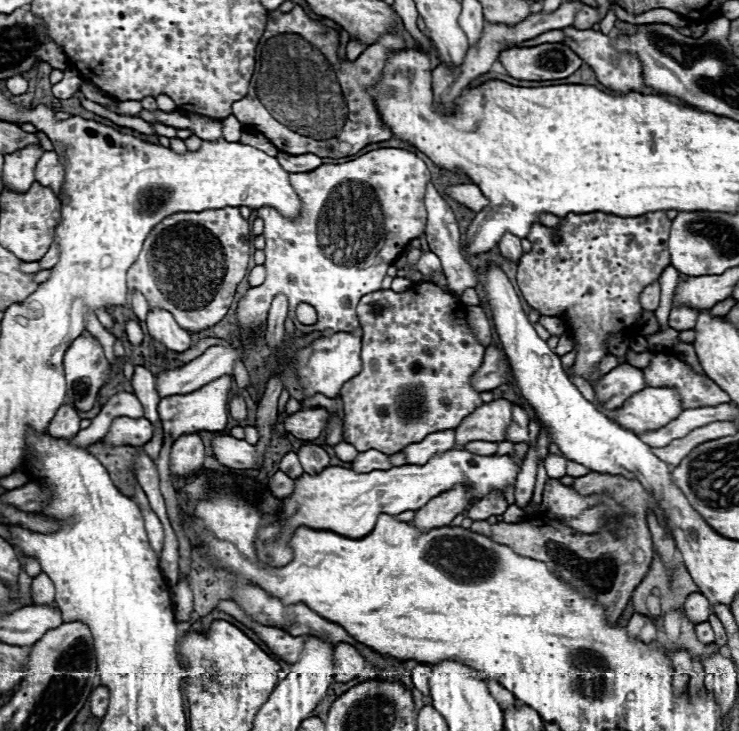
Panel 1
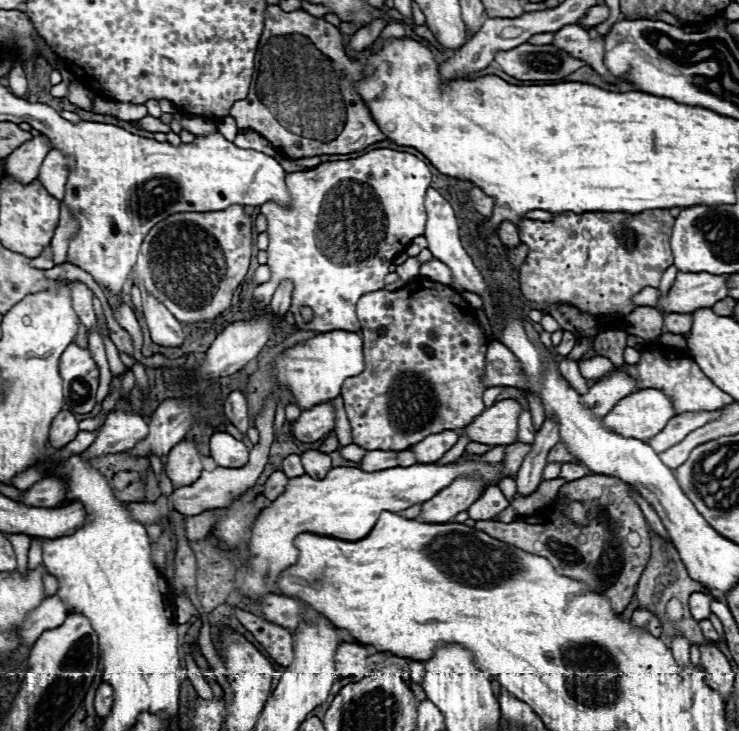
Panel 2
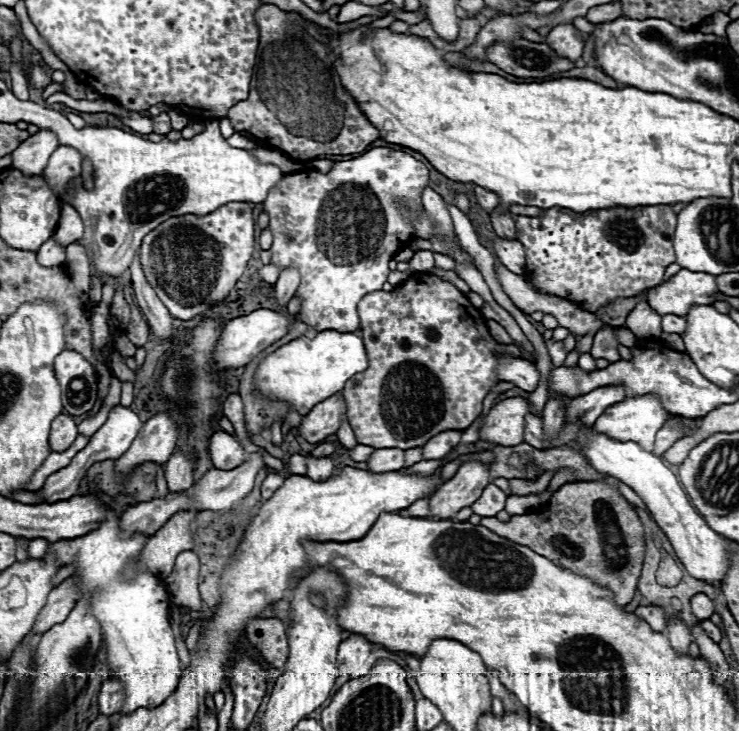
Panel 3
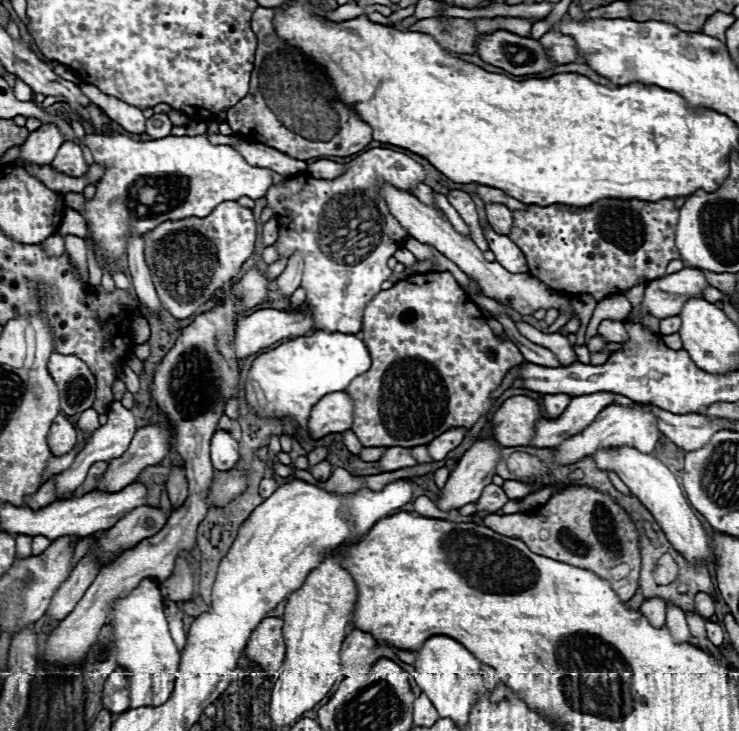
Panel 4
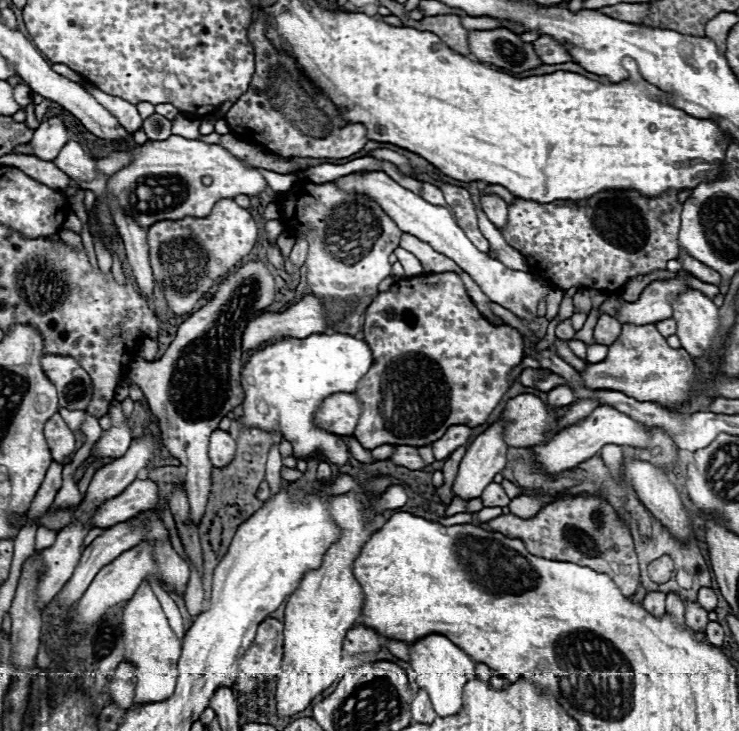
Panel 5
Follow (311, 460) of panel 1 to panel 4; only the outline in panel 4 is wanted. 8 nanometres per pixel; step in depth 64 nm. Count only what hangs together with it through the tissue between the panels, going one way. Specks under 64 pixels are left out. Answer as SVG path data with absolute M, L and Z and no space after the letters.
M324 460L324 462L316 464L310 472L312 472L312 476L314 476L316 480L322 480L322 482L324 482L324 480L328 480L328 478L330 478L332 468L330 468L330 462L326 462L326 460Z

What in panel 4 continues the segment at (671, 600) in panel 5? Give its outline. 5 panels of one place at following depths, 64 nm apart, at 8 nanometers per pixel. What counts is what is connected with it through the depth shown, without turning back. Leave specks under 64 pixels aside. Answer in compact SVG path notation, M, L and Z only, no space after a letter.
M668 604L666 624L670 626L670 632L674 634L674 638L678 638L678 640L688 640L690 638L690 630L688 630L688 624L686 624L686 614L680 606Z

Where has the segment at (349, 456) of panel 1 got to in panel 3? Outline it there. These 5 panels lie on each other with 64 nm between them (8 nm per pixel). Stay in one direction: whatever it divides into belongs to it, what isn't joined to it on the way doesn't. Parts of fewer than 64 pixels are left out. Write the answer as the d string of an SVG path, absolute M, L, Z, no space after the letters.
M358 444L356 448L348 450L348 454L350 454L350 458L352 458L352 460L356 460L356 462L366 462L366 460L368 460L368 458L374 454L374 448L372 448L372 446Z

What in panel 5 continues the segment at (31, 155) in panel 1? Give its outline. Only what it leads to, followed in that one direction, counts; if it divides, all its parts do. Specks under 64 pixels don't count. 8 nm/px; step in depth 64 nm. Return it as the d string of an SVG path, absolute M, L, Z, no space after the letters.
M60 118L44 120L34 130L34 138L30 140L34 146L32 154L42 160L54 160L68 140L70 140L70 132L64 128L64 122Z

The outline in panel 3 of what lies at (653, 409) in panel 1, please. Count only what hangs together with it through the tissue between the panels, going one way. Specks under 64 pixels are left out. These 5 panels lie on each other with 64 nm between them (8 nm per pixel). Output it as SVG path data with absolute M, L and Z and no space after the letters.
M652 394L638 396L638 398L624 398L622 402L610 406L610 408L596 420L592 432L604 434L604 436L608 436L608 438L612 438L612 440L618 440L618 442L638 442L644 450L652 452L652 450L654 450L656 432L662 428L666 416L668 416L668 412L662 408L662 404L658 402L658 398L654 398Z

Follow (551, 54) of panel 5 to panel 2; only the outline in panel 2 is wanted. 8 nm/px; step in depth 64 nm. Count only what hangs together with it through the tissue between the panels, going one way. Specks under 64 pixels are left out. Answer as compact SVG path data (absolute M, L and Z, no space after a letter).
M566 24L554 32L552 44L560 50L566 50L570 56L588 62L598 74L608 82L622 82L622 78L614 78L608 68L604 66L604 40L598 36L596 40L590 38L586 30L576 24Z

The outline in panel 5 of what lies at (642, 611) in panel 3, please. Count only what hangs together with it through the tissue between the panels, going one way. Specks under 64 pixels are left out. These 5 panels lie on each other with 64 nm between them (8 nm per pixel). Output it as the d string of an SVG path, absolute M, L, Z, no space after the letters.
M648 592L646 598L642 600L642 606L646 610L650 610L650 614L658 614L658 616L662 616L666 612L664 604L666 604L666 594L664 592Z

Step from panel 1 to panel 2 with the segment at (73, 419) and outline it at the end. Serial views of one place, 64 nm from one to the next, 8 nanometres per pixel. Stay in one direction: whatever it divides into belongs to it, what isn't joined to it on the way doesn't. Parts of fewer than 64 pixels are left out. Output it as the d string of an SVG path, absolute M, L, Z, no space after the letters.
M62 410L50 426L50 446L60 450L68 442L72 442L78 434L78 420L68 410Z

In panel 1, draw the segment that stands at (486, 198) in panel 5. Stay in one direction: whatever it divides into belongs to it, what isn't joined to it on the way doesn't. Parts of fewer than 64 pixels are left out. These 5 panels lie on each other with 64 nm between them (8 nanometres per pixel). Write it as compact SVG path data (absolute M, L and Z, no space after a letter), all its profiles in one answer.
M506 232L506 234L502 236L498 248L500 248L502 256L510 258L512 262L518 262L518 260L522 258L522 254L524 254L524 252L522 252L522 246L520 246L520 238L514 236L514 234L510 234L510 232Z

